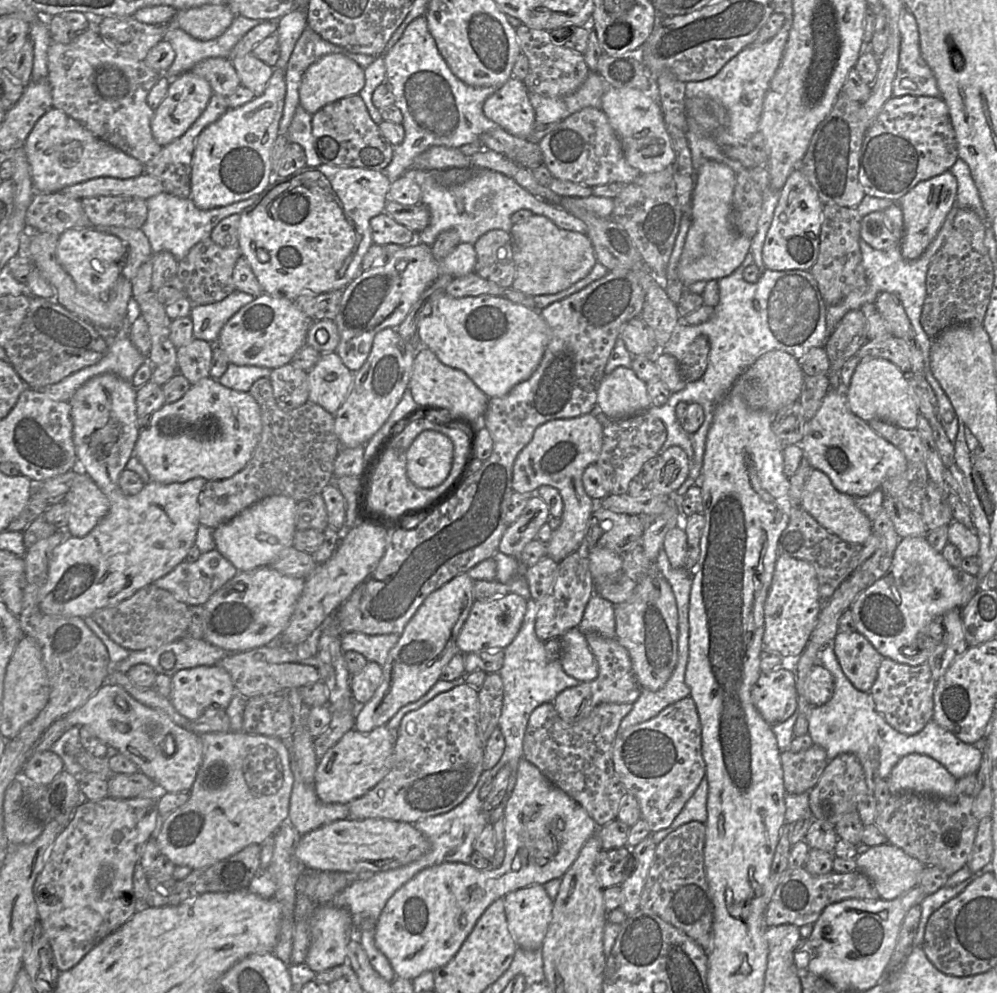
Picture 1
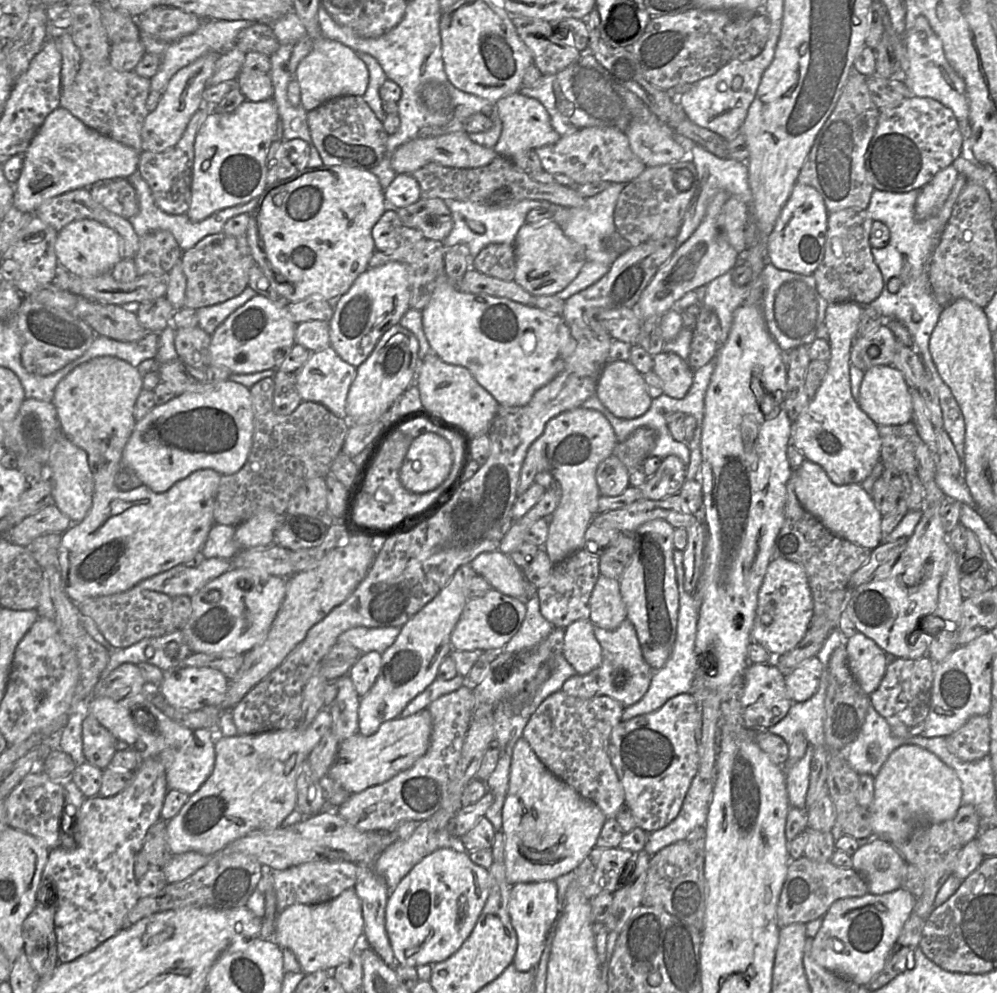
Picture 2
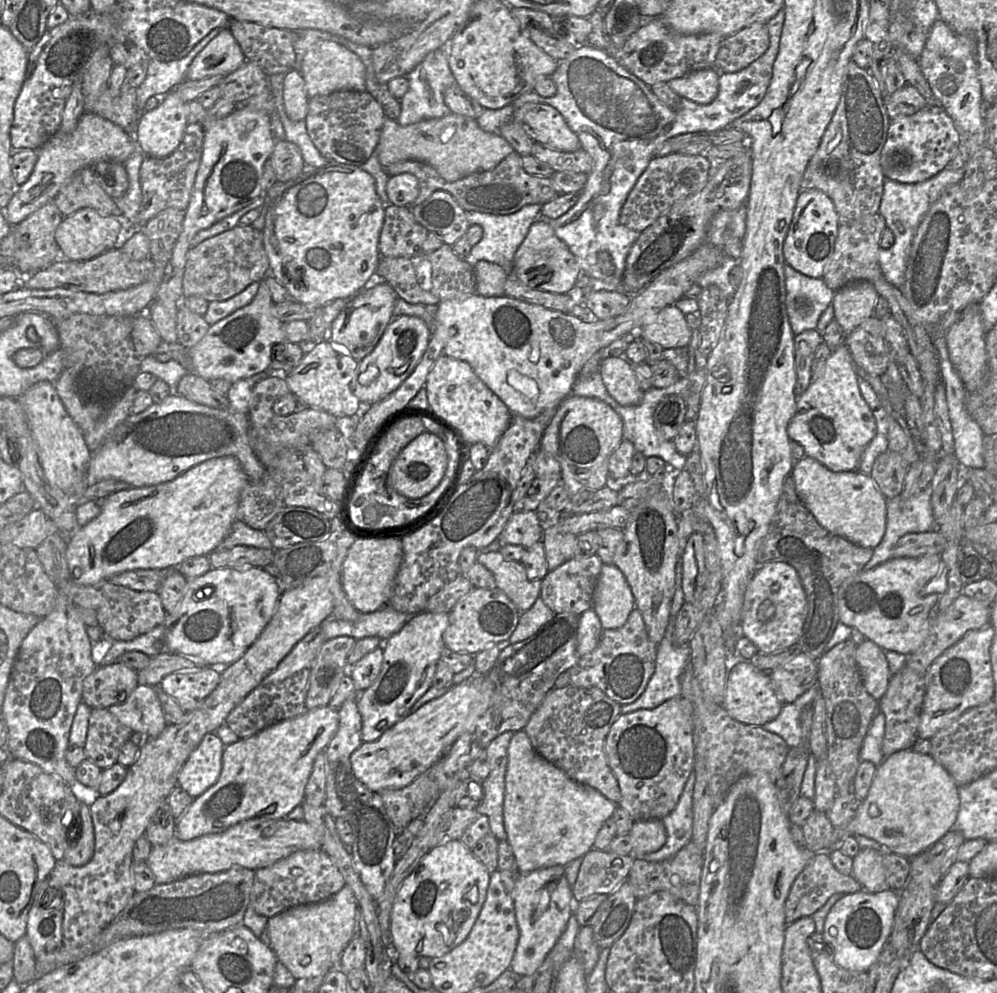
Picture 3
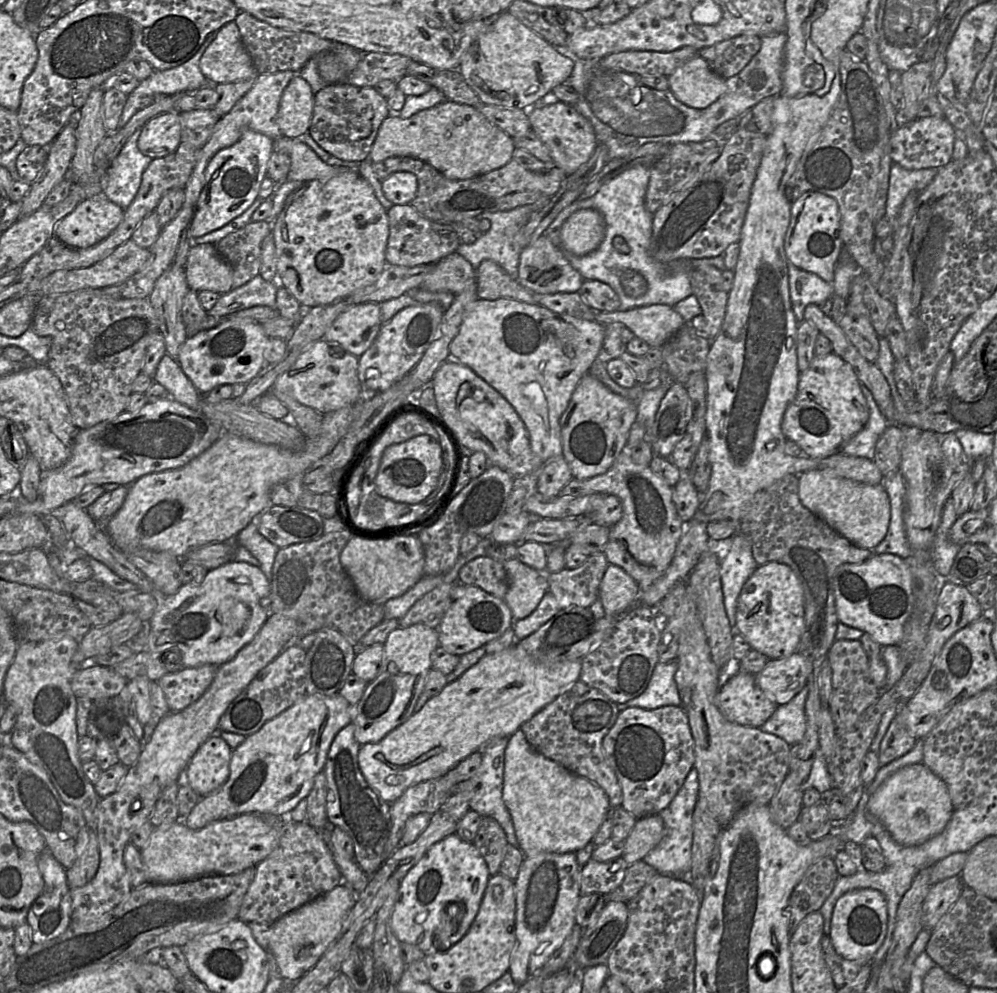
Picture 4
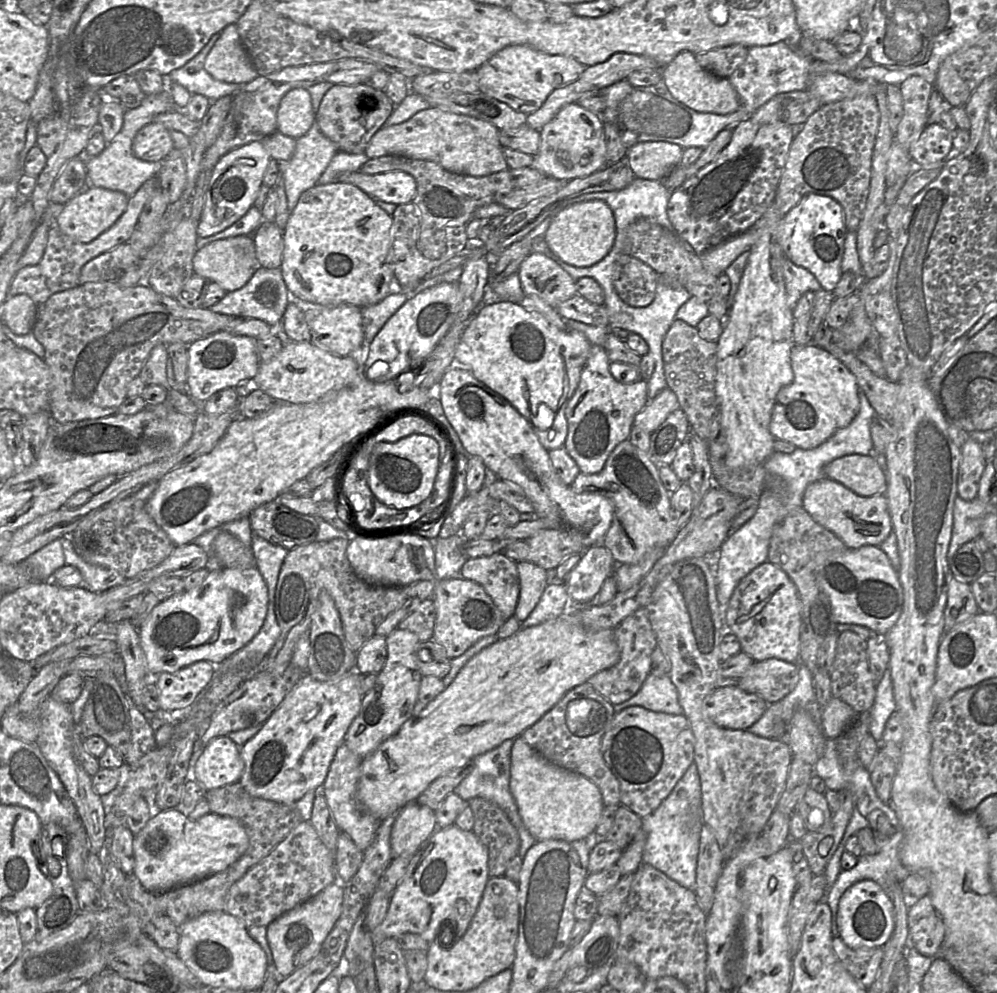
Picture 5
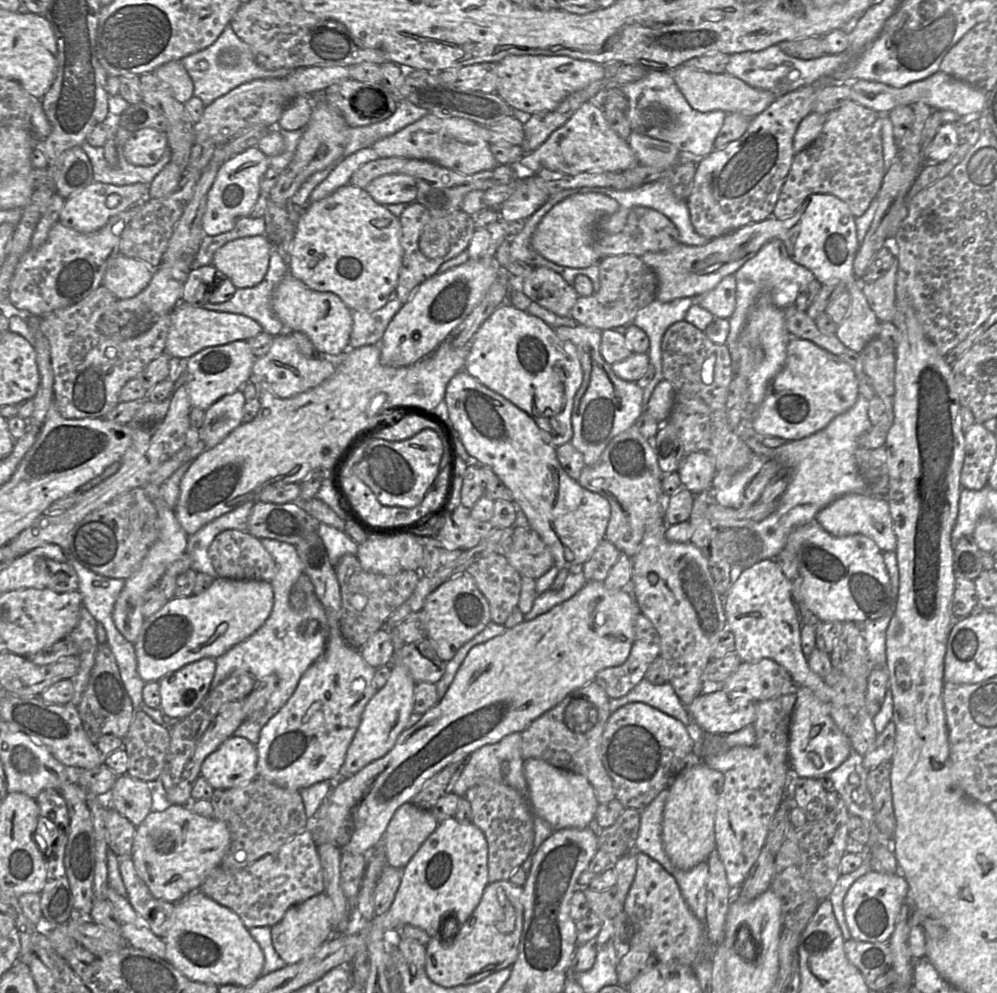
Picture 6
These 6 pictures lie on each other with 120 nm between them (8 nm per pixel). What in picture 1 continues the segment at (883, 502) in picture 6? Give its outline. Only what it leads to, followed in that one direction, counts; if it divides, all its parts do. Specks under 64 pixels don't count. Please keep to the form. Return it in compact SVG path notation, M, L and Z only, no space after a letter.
M811 470L804 485L802 501L804 509L821 526L845 542L863 545L872 534L872 521L857 507L854 497L836 490L829 477L821 470Z

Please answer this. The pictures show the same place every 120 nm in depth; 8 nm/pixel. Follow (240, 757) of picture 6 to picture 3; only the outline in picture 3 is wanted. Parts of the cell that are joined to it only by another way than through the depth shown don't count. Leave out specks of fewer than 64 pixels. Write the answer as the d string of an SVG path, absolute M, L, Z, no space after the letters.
M215 732L207 733L182 766L177 785L193 798L202 795L221 774L224 748Z

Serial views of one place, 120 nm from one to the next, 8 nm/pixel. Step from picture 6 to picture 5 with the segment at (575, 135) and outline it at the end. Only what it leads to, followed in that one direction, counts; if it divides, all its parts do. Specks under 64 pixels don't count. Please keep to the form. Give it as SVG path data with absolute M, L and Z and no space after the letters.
M570 103L561 108L539 133L539 151L533 157L530 167L545 176L568 181L586 177L607 166L603 121L596 113L577 103Z

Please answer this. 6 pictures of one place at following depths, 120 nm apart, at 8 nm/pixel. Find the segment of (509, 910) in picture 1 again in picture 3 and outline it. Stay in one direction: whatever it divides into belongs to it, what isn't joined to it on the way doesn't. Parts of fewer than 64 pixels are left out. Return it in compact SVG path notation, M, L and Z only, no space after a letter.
M556 865L515 874L513 900L519 938L509 969L520 977L533 974L543 964L574 913L572 886L564 872L565 866Z

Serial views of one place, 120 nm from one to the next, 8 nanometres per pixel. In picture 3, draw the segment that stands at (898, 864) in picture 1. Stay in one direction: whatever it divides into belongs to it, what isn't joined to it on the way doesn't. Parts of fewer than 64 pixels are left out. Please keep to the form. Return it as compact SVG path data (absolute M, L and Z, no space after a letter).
M871 848L860 849L853 857L852 876L868 892L877 893L890 889L886 881L882 851Z

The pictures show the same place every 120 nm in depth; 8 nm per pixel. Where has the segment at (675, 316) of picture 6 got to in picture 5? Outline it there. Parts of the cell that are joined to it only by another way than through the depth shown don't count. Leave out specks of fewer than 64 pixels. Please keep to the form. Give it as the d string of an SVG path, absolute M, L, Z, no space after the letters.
M659 275L656 294L653 301L645 307L626 307L626 312L621 313L618 323L609 324L610 330L622 328L630 333L640 335L649 346L649 353L655 360L655 368L652 376L647 381L647 395L649 400L656 397L664 388L668 387L662 355L663 339L676 319L678 309L691 297L691 294L682 285L670 285Z

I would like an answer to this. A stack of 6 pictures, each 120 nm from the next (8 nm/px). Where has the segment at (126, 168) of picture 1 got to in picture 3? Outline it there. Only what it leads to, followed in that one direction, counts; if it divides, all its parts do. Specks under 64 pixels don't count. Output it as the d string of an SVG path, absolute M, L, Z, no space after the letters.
M84 112L70 133L55 133L39 150L35 167L26 182L21 184L7 204L7 221L16 225L44 206L72 179L79 170L93 167L101 161L124 163L137 149L131 134L118 125L91 112Z

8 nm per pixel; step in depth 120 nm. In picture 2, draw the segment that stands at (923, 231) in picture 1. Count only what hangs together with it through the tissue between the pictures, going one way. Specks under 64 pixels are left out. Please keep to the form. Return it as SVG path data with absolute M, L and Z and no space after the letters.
M951 164L920 189L915 203L915 216L918 220L927 219L938 212L949 196L957 176L958 172Z

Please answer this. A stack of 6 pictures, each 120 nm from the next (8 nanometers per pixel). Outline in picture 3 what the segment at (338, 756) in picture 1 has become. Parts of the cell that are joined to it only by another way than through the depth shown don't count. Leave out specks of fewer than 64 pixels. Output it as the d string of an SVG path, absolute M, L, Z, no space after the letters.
M473 674L461 683L453 684L445 694L398 721L378 740L363 742L350 757L355 776L373 792L409 785L438 762L460 734L485 713L493 692L494 684L486 675Z

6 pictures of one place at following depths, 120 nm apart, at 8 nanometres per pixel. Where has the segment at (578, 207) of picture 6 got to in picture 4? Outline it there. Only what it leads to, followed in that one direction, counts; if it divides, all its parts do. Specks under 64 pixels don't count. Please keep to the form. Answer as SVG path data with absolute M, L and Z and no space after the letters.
M594 209L571 214L560 230L562 247L577 256L596 250L605 236L605 221Z

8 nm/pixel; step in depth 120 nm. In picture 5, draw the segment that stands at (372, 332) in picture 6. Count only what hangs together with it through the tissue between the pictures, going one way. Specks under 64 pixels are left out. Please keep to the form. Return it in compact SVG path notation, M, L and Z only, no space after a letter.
M391 292L377 304L362 309L365 344L370 344L389 318L409 299L402 292Z

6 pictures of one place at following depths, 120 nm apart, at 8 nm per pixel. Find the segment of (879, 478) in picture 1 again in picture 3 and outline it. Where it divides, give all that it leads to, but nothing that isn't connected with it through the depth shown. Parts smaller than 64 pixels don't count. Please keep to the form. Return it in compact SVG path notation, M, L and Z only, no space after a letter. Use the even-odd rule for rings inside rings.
M857 281L835 292L831 305L834 319L845 334L852 332L870 316L878 298L874 285L869 281ZM845 343L837 346L826 361L821 375L798 396L794 416L788 425L788 436L801 444L805 455L834 472L858 470L862 453L876 434L876 420L863 398L857 369Z

